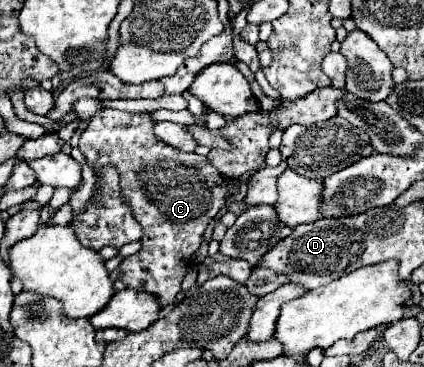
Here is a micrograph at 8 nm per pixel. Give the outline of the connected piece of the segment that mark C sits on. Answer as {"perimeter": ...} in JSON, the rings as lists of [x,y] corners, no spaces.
{"perimeter":[[[111,108],[101,110],[81,132],[79,150],[87,154],[93,174],[109,164],[117,168],[121,196],[143,228],[141,250],[123,258],[119,264],[119,280],[131,290],[153,294],[161,308],[173,304],[187,272],[183,264],[197,252],[207,222],[217,216],[227,200],[223,178],[205,156],[185,154],[159,142],[153,134],[149,114],[131,114]]]}

